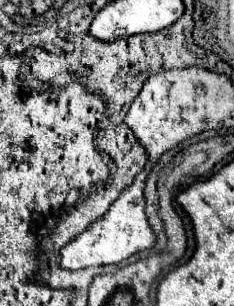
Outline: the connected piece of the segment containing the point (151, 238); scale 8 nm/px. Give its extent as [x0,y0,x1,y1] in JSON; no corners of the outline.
[60,180,156,270]

